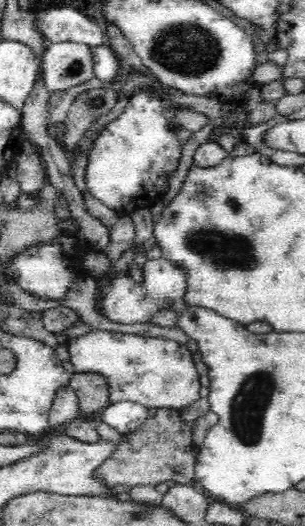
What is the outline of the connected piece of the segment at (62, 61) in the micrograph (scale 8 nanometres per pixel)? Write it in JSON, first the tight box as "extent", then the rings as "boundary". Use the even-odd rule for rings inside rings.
{"extent":[40,41,95,92],"boundary":[[[48,41],[46,52],[41,57],[40,69],[46,89],[50,92],[65,91],[69,88],[81,85],[95,77],[93,69],[93,54],[91,46],[71,41],[51,42]]]}

